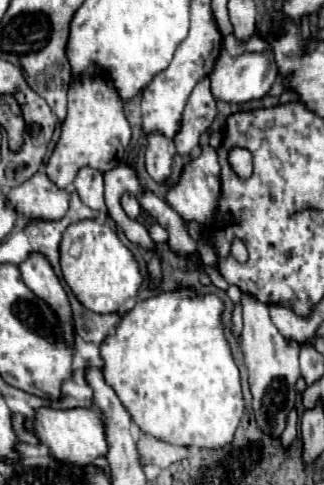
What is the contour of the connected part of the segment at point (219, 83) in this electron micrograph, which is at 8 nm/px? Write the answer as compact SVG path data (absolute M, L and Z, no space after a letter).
M229 34L223 37L221 54L213 66L211 92L219 100L243 104L249 100L259 100L259 98L269 96L269 90L275 84L277 76L279 76L279 66L265 38L257 34L249 42L239 42L234 34Z

